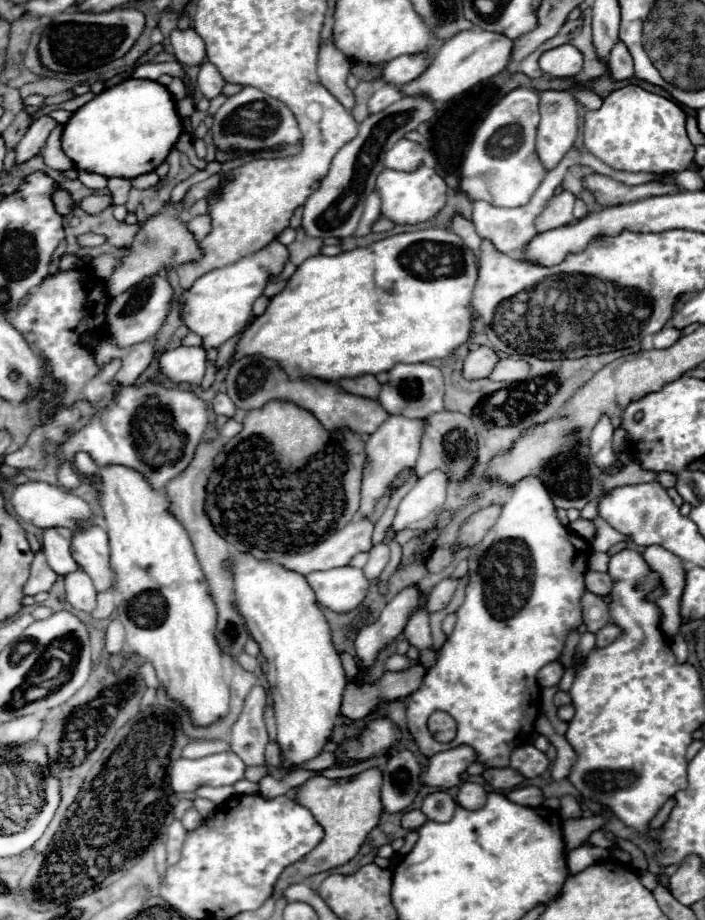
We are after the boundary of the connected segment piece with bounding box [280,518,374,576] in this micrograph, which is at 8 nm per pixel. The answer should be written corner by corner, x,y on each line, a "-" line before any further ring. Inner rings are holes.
368,518
352,520
342,530
334,532
328,540
316,544
312,550
302,554
290,554
282,558
282,566
296,570
300,574
310,574
312,570
328,570
336,566
346,566
356,554
372,550
374,522

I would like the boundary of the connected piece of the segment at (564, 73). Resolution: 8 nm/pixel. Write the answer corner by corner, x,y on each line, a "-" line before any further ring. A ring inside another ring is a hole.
562,44
540,56
542,72
554,78
570,78
582,70
582,52
572,44

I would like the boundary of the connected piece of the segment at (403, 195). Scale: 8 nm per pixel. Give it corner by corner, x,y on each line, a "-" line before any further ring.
420,164
420,168
412,172
396,172
384,168
376,180
376,192
382,200
382,216
396,224
422,224
432,220
446,204
446,182
444,178
430,166

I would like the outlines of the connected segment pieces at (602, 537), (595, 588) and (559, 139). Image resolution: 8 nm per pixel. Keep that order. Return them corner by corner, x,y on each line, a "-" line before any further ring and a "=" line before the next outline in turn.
596,518
594,520
594,524
596,524
596,528
598,528
598,532
596,532
596,536
594,536
594,550
596,552
608,552
608,548
610,546
614,546
614,544
618,544
618,542
622,542
622,540
628,540
628,536
624,536
622,532
616,532
610,524
606,524
602,518
=
588,570
588,572
586,572
586,588
588,588
592,594
606,596
606,594
610,594
612,580
608,578
608,574
602,574
602,572
592,572
592,570
=
540,92
540,116
536,152
544,168
552,170
572,148
578,134
576,98
570,92

